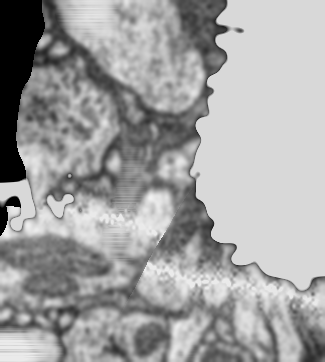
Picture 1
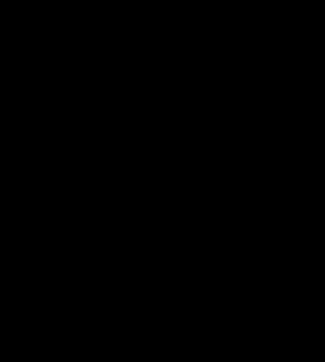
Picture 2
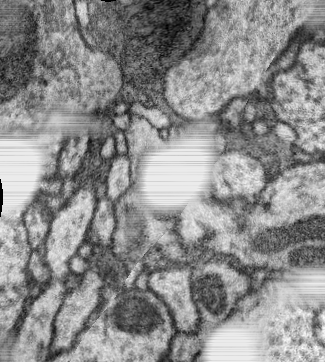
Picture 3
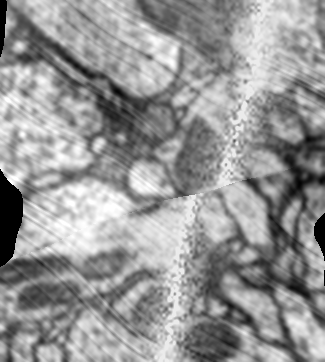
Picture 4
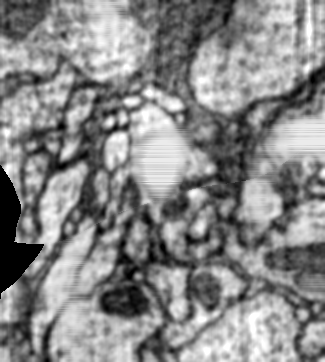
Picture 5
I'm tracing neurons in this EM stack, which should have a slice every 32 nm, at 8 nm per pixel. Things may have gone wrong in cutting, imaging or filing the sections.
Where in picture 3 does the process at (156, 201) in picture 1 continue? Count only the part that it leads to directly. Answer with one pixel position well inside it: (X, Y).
(237, 175)

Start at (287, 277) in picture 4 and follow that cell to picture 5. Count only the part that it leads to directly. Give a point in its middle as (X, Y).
(29, 225)

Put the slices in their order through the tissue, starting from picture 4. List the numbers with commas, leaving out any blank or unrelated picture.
4, 3, 5, 1

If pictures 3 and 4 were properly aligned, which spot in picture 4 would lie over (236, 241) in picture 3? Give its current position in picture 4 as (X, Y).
(129, 259)

